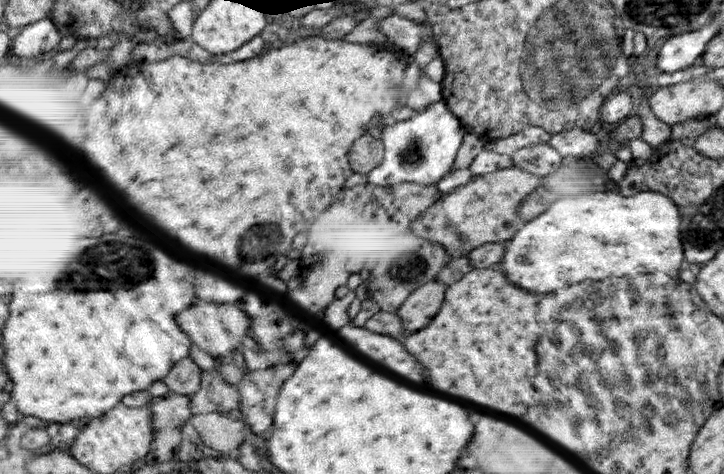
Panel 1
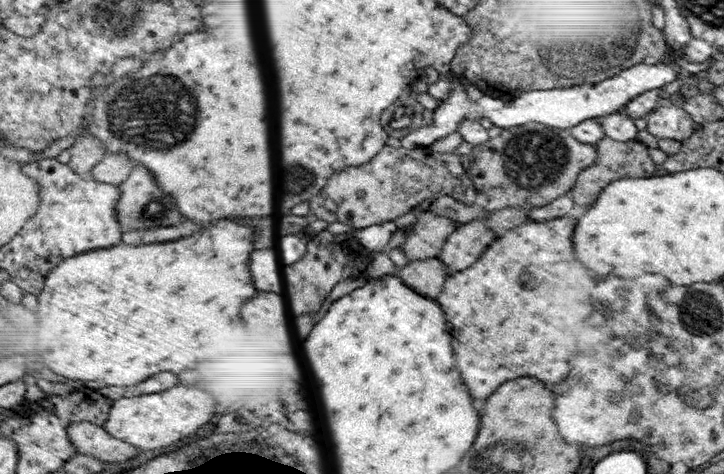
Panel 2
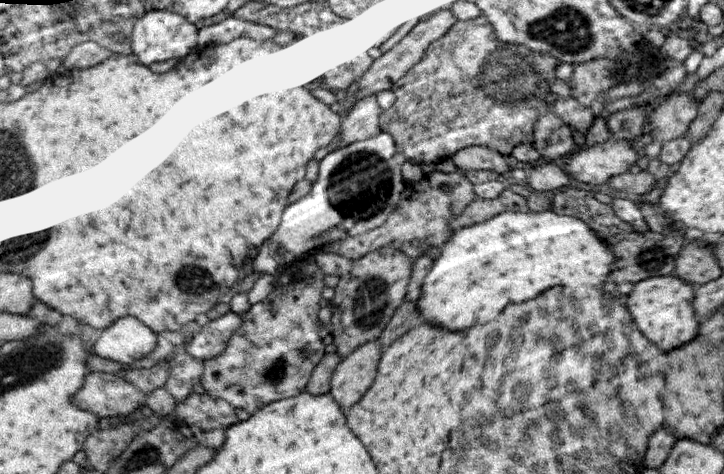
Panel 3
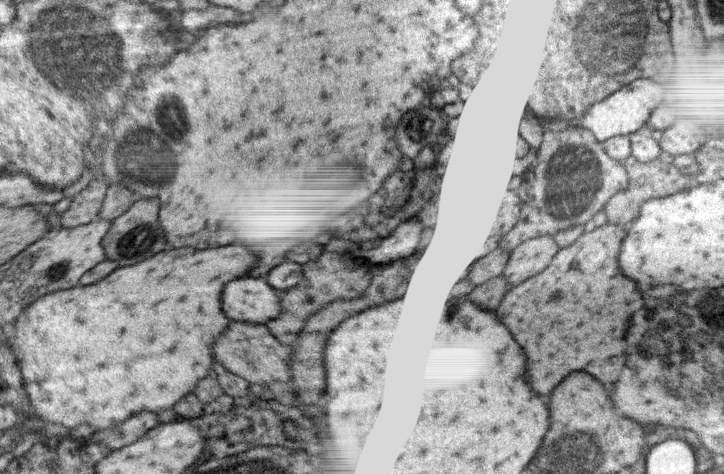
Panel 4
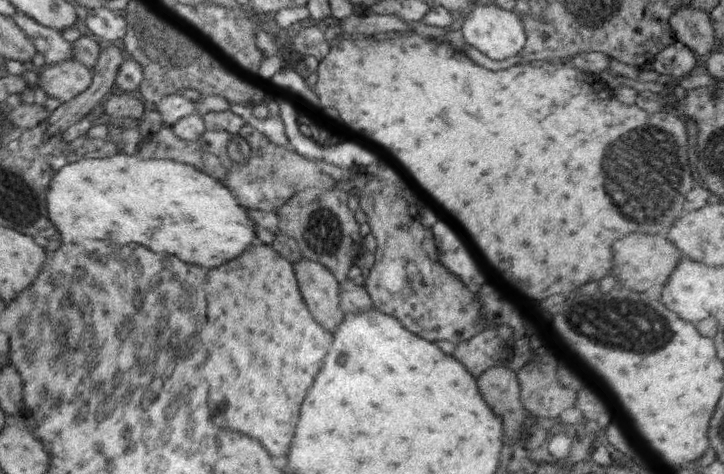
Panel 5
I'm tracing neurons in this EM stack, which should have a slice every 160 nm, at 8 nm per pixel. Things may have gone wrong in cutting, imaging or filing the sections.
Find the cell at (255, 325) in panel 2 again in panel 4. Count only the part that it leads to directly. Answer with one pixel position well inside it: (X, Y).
(253, 353)

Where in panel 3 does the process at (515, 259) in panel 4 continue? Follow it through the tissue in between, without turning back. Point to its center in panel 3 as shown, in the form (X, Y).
(356, 375)

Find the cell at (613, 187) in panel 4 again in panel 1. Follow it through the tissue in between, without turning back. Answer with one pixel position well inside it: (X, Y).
(481, 213)

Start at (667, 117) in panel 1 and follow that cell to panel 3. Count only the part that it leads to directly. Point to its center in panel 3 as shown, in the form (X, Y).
(591, 167)

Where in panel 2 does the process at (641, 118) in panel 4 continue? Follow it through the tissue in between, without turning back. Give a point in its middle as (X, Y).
(559, 108)

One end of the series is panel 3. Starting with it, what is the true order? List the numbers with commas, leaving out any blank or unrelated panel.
3, 5, 1, 2, 4

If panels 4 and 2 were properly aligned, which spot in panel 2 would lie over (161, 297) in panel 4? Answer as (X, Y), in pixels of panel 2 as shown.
(214, 272)

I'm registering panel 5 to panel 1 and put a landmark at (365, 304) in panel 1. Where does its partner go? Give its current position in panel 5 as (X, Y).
(351, 266)

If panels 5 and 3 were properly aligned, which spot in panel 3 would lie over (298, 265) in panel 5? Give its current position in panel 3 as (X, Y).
(403, 329)

